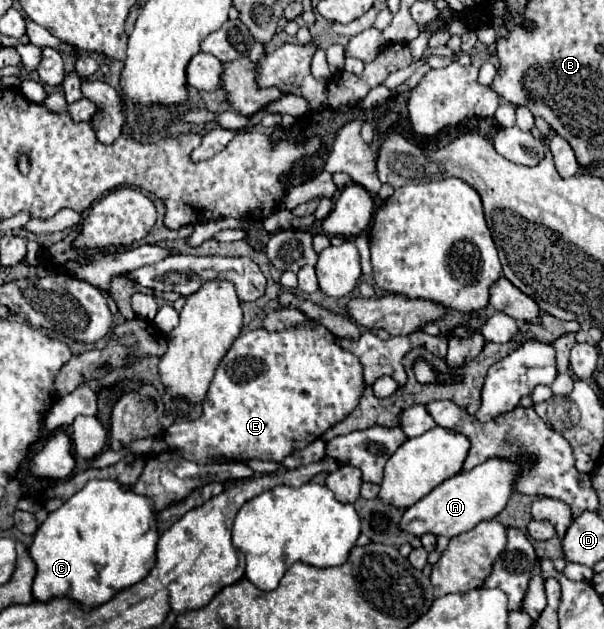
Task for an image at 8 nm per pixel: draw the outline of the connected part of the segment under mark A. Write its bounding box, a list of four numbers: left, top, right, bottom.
[399,456,525,538]

